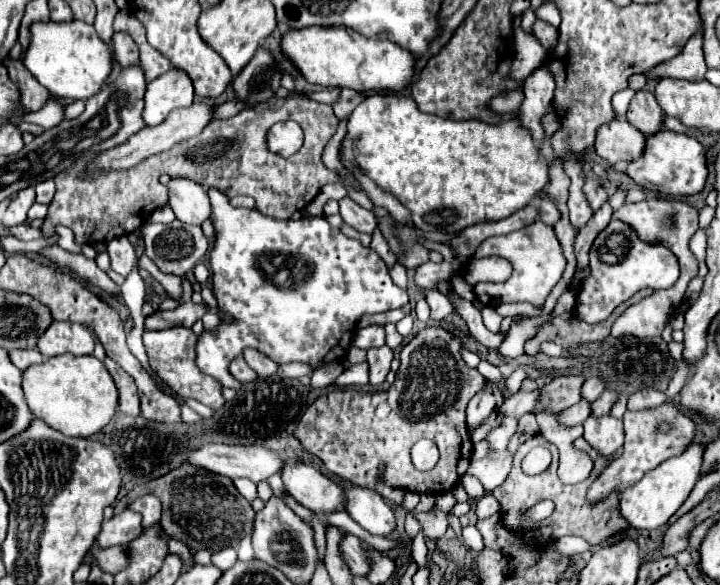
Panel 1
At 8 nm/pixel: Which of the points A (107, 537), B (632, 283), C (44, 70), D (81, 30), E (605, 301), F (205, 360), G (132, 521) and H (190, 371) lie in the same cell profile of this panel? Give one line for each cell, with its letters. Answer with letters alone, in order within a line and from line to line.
A G
B E
C D
F
H

